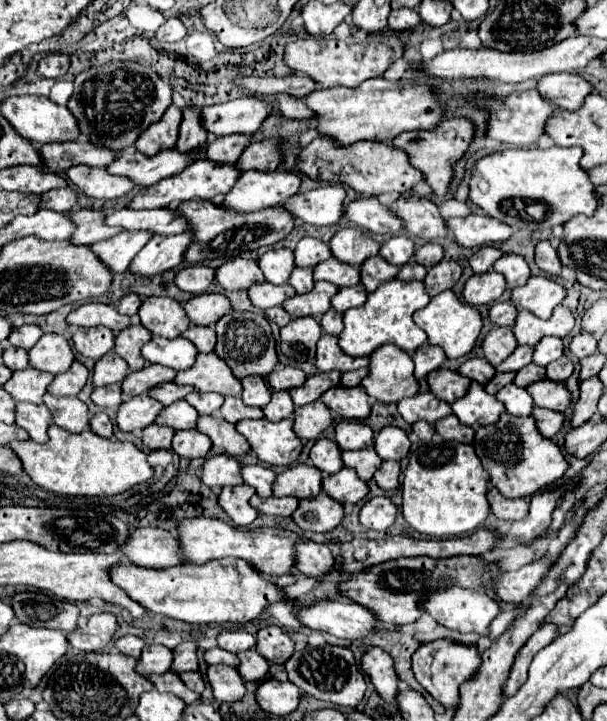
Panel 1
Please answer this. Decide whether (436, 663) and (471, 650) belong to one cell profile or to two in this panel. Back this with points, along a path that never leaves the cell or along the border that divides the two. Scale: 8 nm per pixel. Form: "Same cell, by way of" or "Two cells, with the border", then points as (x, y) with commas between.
Same cell, by way of (454, 656)

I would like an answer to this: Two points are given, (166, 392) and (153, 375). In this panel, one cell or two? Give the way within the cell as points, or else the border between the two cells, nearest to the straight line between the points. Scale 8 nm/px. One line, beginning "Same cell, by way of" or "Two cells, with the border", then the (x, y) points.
Two cells, with the border (148, 393), (151, 389), (153, 389), (153, 387), (156, 387), (161, 383), (174, 382)

